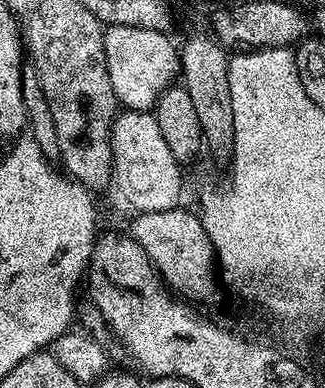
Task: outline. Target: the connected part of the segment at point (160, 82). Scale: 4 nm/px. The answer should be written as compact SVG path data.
M129 25L108 26L103 32L105 61L113 93L128 111L151 111L161 93L176 82L181 71L181 55L171 44L172 36L153 29L130 28Z

